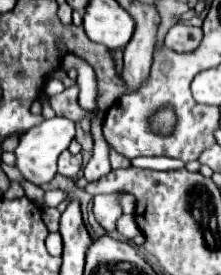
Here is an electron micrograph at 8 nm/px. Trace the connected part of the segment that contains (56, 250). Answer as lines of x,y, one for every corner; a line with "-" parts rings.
54,232
54,234
50,234
46,238
46,248
48,248
48,252
52,256
60,256
62,254
62,238
60,238
58,232

